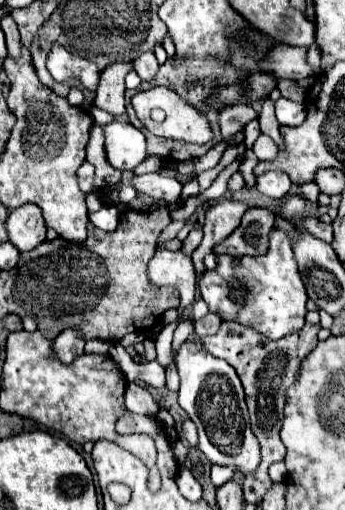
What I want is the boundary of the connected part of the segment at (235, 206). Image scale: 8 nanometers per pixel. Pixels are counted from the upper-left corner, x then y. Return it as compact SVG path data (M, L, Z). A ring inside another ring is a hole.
M221 201L221 203L217 203L217 205L213 205L213 207L207 209L207 213L205 213L205 225L203 225L205 237L203 237L201 245L195 249L195 253L191 257L197 275L205 273L203 257L207 253L211 253L213 245L221 243L227 235L231 235L239 227L241 217L249 209L248 205L235 203L235 201Z

